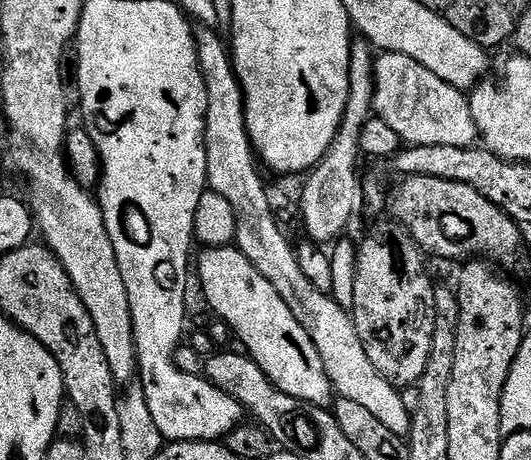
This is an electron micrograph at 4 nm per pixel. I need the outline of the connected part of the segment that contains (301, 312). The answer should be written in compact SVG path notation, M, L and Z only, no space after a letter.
M213 27L210 28L199 31L196 36L200 74L208 90L204 130L208 162L206 182L209 191L223 195L232 204L232 210L236 214L234 244L244 254L244 258L248 258L248 262L252 262L252 266L260 270L260 274L264 274L268 282L272 282L272 286L276 286L276 294L280 294L280 298L284 298L288 305L288 310L296 314L296 322L304 326L308 338L312 338L320 354L320 362L324 362L324 370L335 393L364 406L371 414L376 414L376 418L380 418L380 422L384 422L384 426L388 426L392 434L406 438L410 430L411 414L405 409L403 393L395 385L389 384L380 374L380 370L372 366L368 354L364 354L364 342L360 342L360 334L356 334L353 315L347 309L341 308L331 293L316 290L316 286L308 282L304 270L300 270L295 245L280 234L279 227L276 226L265 194L267 183L262 182L262 176L258 173L260 161L248 134L242 83L234 72L234 61L227 41Z

